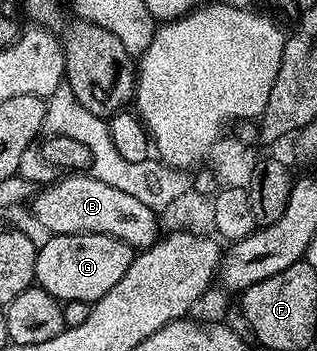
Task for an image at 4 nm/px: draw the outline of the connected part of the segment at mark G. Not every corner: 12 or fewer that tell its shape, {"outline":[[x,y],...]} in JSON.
{"outline":[[51,235],[35,283],[95,303],[136,252],[108,235]]}

